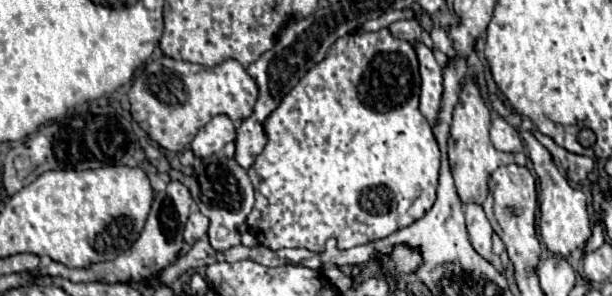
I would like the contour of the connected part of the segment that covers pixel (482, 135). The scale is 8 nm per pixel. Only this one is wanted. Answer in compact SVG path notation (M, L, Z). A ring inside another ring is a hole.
M467 79L465 85L461 87L459 93L459 103L455 105L453 111L453 123L451 123L451 137L449 137L449 163L453 169L453 179L457 185L457 193L463 203L475 201L483 203L487 197L487 177L503 163L510 163L513 157L517 159L516 163L525 166L527 156L525 153L505 153L497 151L491 141L489 141L489 109L481 97L481 89L473 79Z

